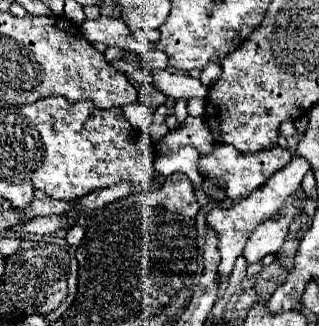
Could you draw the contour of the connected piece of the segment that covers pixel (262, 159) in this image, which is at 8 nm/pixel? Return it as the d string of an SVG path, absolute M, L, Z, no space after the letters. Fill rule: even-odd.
M217 143L209 155L203 155L199 159L199 173L203 177L215 177L215 179L219 179L219 183L225 187L225 191L227 191L229 197L247 197L247 195L251 195L255 191L255 187L261 185L259 183L261 179L273 177L273 173L277 169L271 169L269 165L287 165L289 161L291 161L291 153L287 149L281 149L279 145L269 147L269 149L261 149L257 153L239 153L231 145Z

